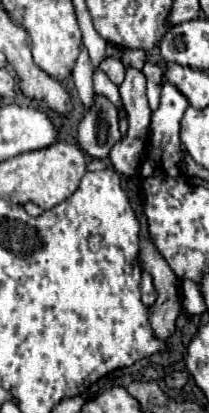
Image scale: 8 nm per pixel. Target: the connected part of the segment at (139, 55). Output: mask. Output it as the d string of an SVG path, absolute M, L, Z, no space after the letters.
M126 50L124 56L122 56L122 62L124 62L126 66L134 66L134 68L138 68L138 70L142 70L144 60L146 60L146 52L144 52L144 50Z

